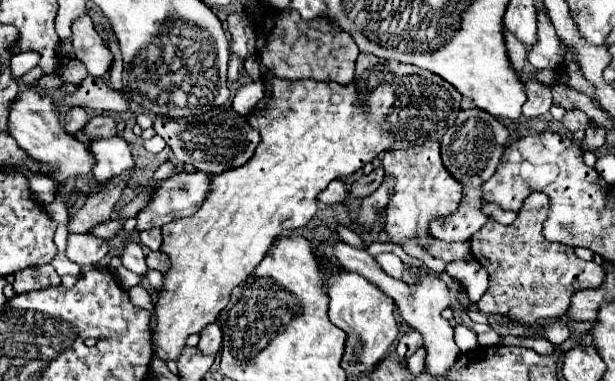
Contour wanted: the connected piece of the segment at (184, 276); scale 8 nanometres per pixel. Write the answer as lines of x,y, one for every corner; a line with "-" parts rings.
359,54
355,80
345,86
315,80
281,80
267,70
263,70
261,82
265,84
265,96
247,118
251,128
261,134
261,142
251,160
239,168
211,176
209,194
199,212
189,218
177,218
161,228
161,250
169,254
171,270
165,274
165,284
159,290
159,302
155,306
157,328
153,332
153,352
163,360
177,360
187,336
199,334
207,324
217,320
229,302
231,290
255,270
275,238
285,230
305,226
313,218
317,212
317,196
331,180
357,172
391,148
413,148
427,140
439,142
443,132
455,122
461,104
461,94
441,76
371,54

